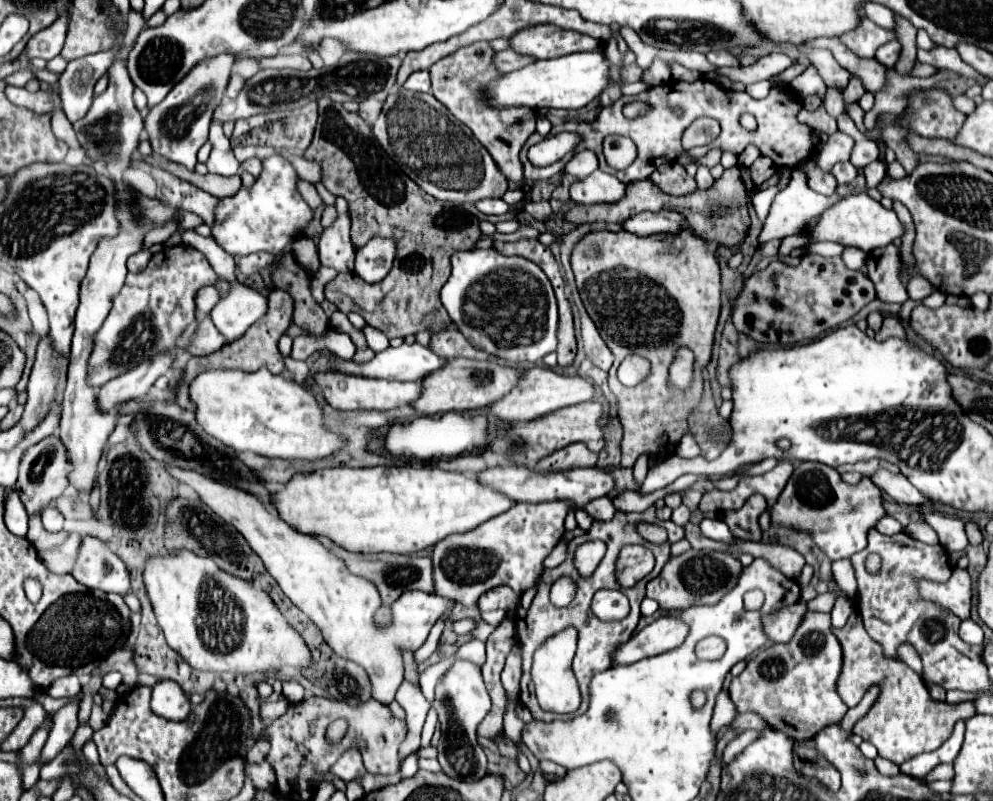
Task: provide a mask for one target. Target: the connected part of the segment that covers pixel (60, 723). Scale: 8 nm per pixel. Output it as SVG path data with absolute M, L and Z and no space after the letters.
M73 701L53 715L53 727L51 727L47 743L41 751L41 765L49 763L73 739L73 733L79 727L77 709L79 709L79 705L77 705L77 701Z

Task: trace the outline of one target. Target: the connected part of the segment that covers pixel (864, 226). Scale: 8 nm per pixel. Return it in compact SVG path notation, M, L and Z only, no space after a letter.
M859 193L859 195L843 197L835 205L831 205L831 209L823 211L815 231L791 235L785 241L781 241L777 257L783 259L791 251L795 251L807 243L813 243L813 241L833 241L833 243L841 243L845 247L857 247L865 253L871 253L873 249L881 249L881 247L893 243L895 239L901 239L903 235L905 235L905 225L899 221L899 217L893 209L885 209L879 201L871 199L867 193Z

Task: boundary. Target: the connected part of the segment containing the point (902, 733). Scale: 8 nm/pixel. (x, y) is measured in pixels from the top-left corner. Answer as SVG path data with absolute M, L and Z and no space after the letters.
M853 611L843 629L833 629L833 633L841 641L845 659L841 677L837 681L837 692L843 702L851 708L860 702L871 685L879 685L881 689L875 705L853 727L853 733L873 743L881 757L899 765L919 753L935 751L951 735L957 721L967 720L971 715L975 715L971 701L959 705L935 701L931 699L923 678L913 669L909 669L903 661L885 659L881 645L865 633L865 627L861 625L861 615L857 611Z

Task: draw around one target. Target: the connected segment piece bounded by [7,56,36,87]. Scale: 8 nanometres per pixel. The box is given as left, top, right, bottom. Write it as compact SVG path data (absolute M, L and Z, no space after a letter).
M22 56L19 61L21 63L22 70L9 75L9 77L7 77L7 83L9 83L9 85L24 87L28 81L31 79L36 79L36 77L32 72L29 71L29 60L25 56Z

